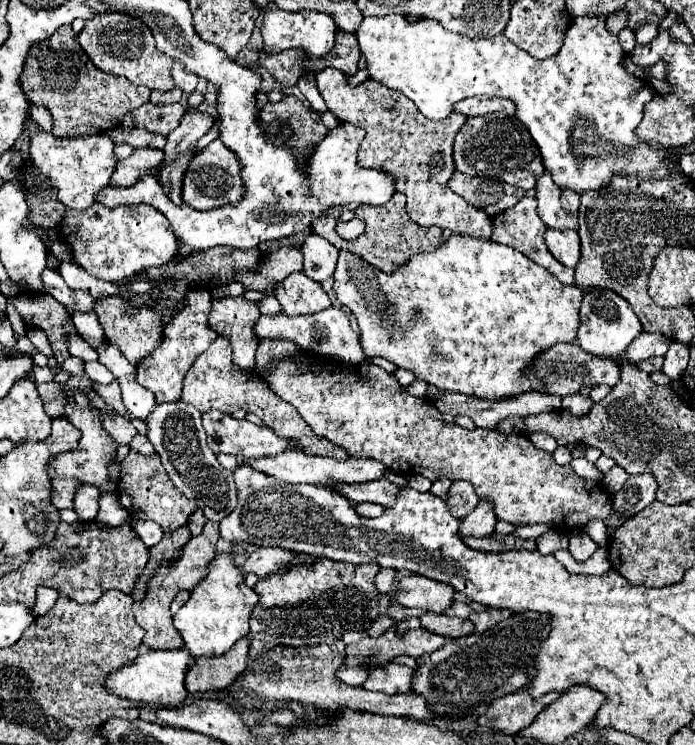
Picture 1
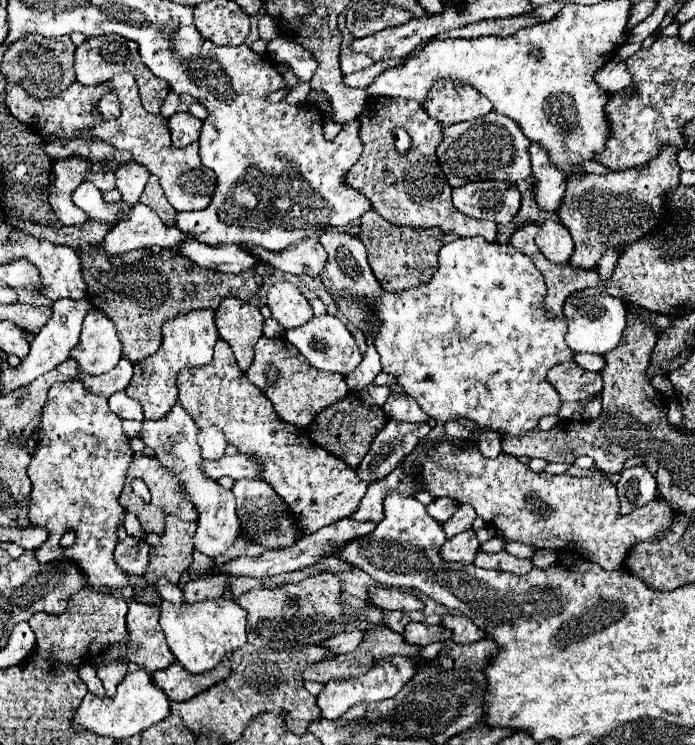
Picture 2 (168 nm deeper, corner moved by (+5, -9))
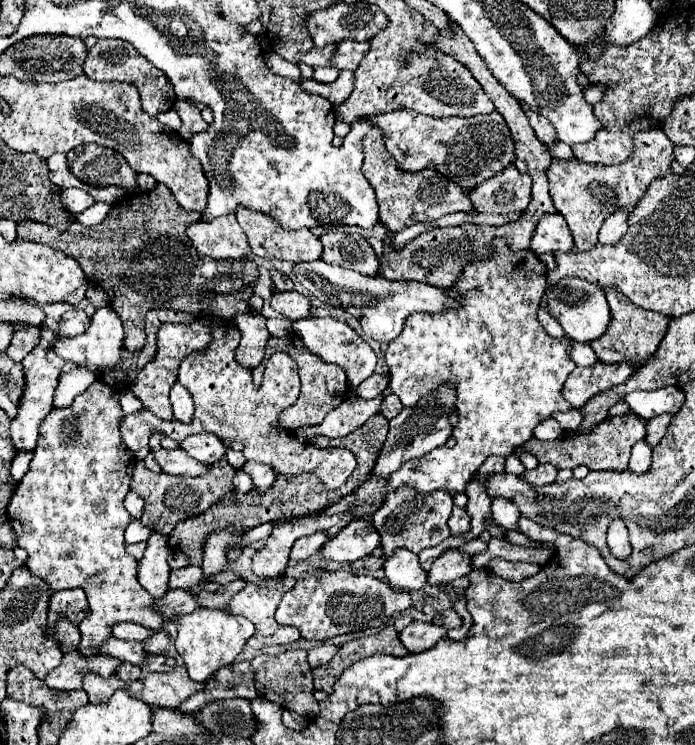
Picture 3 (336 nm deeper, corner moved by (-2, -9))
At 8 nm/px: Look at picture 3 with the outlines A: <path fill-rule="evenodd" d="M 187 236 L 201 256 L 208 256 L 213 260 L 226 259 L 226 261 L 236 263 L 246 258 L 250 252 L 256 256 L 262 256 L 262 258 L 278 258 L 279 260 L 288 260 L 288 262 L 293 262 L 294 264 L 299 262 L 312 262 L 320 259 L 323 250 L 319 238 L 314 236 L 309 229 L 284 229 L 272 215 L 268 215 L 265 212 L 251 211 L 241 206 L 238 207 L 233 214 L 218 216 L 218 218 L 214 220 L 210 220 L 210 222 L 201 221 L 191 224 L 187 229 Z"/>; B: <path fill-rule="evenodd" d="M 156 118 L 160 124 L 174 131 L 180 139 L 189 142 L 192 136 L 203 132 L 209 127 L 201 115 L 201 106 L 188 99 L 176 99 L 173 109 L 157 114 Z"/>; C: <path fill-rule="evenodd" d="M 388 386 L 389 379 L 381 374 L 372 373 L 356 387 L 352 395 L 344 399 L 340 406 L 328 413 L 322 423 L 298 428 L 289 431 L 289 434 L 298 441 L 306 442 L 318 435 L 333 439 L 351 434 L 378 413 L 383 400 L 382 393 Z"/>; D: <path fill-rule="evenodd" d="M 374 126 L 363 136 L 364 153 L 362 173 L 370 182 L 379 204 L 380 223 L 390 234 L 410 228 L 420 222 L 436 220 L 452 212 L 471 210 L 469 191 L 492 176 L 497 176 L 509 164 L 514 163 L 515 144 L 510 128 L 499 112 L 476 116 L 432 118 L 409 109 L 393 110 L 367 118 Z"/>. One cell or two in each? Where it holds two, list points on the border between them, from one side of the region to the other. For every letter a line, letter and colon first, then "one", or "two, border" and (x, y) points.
A: two, border (235, 213), (235, 219), (243, 231), (251, 251)
B: two, border (172, 109), (181, 121), (177, 133)
C: two, border (353, 394), (364, 398), (381, 395)
D: two, border (374, 127), (383, 135), (383, 146), (401, 169), (412, 172), (434, 169), (467, 192)

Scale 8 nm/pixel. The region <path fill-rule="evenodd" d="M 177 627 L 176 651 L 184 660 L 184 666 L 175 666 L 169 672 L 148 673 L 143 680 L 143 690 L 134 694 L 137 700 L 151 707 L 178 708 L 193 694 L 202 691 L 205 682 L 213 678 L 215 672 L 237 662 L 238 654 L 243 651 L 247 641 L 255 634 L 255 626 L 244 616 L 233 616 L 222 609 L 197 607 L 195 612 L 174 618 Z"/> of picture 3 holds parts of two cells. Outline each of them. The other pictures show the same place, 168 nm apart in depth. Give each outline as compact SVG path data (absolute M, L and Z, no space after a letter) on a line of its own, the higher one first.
M197 607L195 612L174 618L177 627L176 651L184 660L190 678L196 683L205 683L213 678L215 672L237 662L247 641L255 634L255 626L244 616L233 616L222 609Z
M175 666L169 672L154 672L147 675L143 680L144 689L134 696L151 707L178 708L205 687L205 683L196 683L190 678L185 666Z

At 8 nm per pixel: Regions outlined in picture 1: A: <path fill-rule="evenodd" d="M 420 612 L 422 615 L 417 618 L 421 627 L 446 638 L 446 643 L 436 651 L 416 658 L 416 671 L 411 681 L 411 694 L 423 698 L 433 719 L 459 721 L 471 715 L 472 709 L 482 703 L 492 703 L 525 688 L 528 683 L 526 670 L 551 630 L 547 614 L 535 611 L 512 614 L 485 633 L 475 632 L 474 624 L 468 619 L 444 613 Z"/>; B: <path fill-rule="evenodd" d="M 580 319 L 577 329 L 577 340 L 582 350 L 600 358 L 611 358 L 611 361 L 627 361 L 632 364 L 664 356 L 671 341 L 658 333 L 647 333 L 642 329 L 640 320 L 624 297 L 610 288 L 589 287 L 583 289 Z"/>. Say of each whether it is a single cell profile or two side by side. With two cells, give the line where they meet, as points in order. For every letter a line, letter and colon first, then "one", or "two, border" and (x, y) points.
A: two, border (474, 632), (455, 638), (446, 638)
B: two, border (643, 330), (617, 357), (620, 360)

